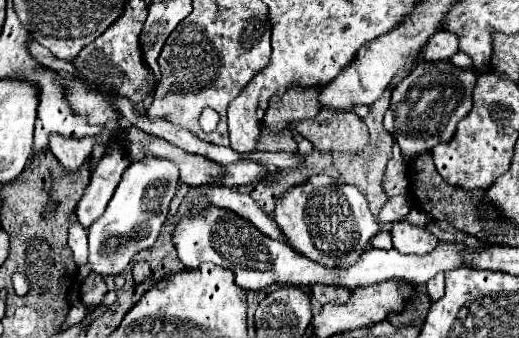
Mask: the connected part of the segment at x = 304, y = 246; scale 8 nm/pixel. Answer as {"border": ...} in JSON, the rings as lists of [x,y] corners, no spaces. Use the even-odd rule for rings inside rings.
{"border":[[[325,174],[311,176],[307,182],[289,188],[275,202],[273,218],[295,252],[325,266],[353,264],[355,256],[351,254],[363,252],[367,242],[379,232],[365,194],[359,192],[357,186],[343,184]]]}

